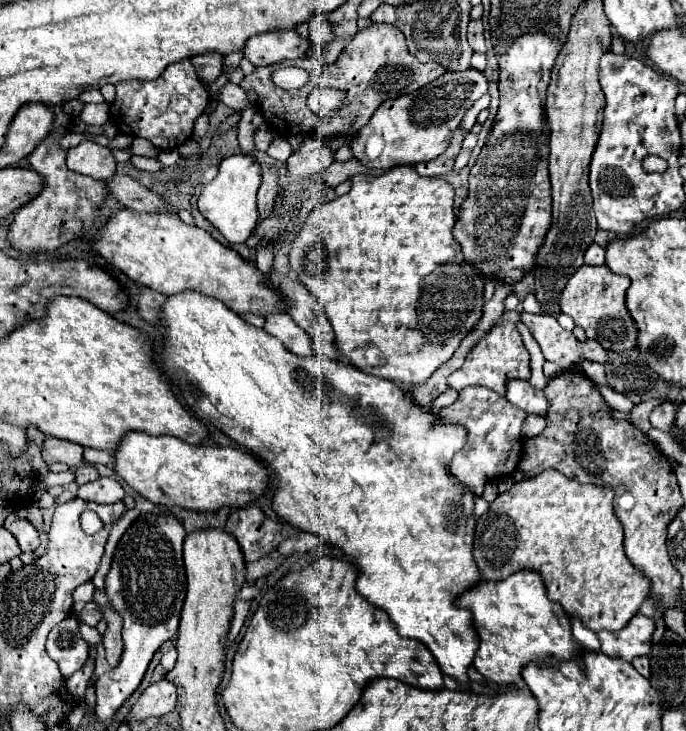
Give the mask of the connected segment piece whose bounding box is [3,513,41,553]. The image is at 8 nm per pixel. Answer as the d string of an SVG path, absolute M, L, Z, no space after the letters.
M11 513L11 515L5 519L3 527L15 535L15 539L19 541L21 551L33 553L33 551L39 549L39 543L41 543L41 541L39 541L39 533L37 533L37 529L35 529L29 521L19 519L17 515Z

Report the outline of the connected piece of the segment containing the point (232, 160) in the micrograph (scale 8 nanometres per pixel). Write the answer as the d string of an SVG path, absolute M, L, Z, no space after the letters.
M237 153L221 161L217 177L207 183L199 195L199 211L221 231L229 243L245 243L257 225L257 203L255 195L261 185L261 167L251 155Z

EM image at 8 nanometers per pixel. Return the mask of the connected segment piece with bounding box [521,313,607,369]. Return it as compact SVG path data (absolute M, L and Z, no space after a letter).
M521 313L521 321L531 329L533 337L541 345L547 361L571 369L579 359L607 363L607 351L593 339L577 341L571 331L565 331L551 315L529 315Z

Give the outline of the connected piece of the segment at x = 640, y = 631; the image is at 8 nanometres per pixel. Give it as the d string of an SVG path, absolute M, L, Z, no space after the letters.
M637 613L621 631L597 633L601 641L601 653L605 653L607 657L619 657L625 661L647 655L651 651L653 631L655 631L655 621L645 617L643 613Z

